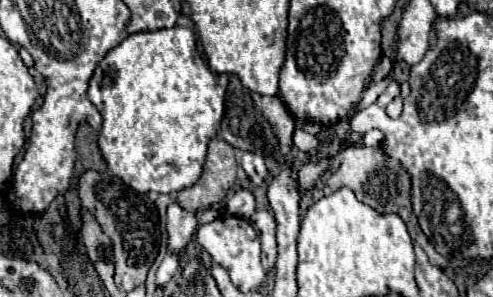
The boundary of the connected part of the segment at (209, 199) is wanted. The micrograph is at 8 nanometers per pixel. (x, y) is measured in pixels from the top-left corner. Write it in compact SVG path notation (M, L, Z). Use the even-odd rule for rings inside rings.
M214 136L208 144L208 156L198 182L178 192L178 202L184 210L196 212L218 204L236 180L236 156L234 148L222 138Z

